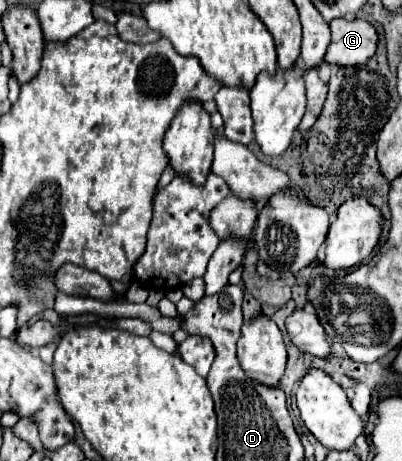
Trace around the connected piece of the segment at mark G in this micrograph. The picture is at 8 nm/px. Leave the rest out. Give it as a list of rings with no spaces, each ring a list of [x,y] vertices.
[[[336,18],[330,22],[332,42],[324,54],[324,62],[336,66],[364,64],[376,52],[376,30],[366,20]]]

